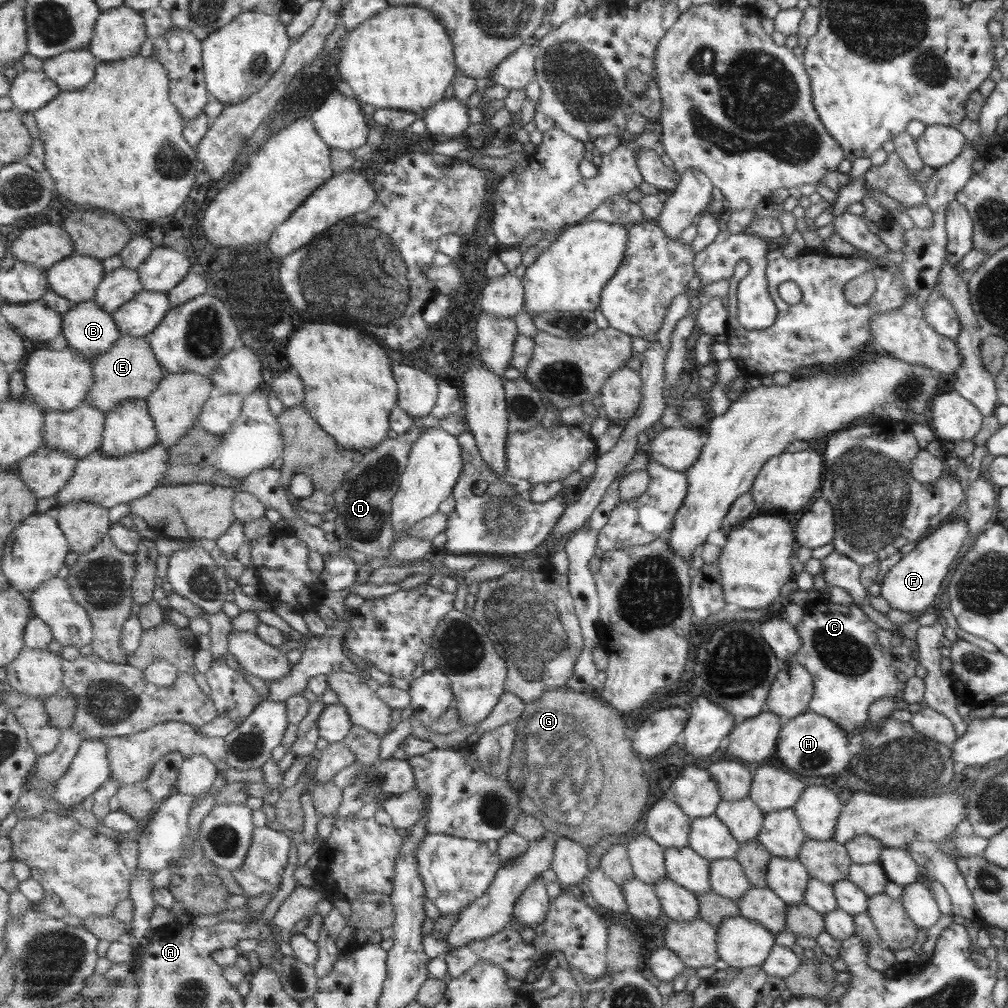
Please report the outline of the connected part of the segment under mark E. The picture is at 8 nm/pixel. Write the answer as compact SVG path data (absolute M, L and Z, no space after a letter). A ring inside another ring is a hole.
M123 335L109 351L100 354L95 361L95 382L86 401L97 410L107 414L119 408L125 400L146 400L158 388L166 375L162 364L155 356L147 336Z

